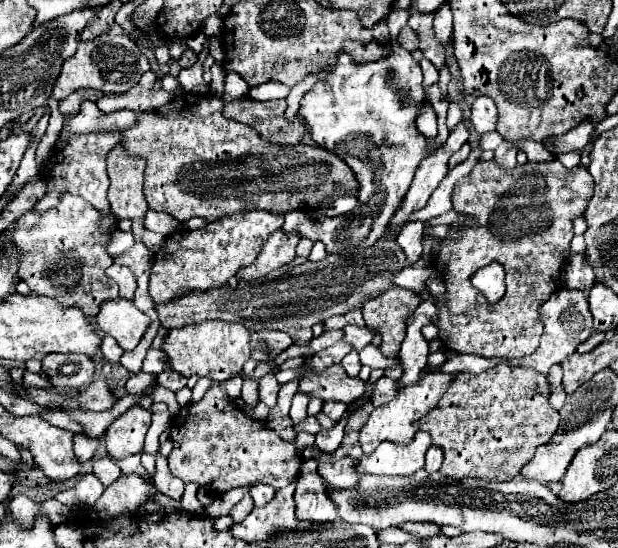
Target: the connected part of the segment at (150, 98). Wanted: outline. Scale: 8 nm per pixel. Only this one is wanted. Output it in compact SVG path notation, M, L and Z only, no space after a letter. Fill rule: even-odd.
M148 71L140 79L140 83L132 91L128 91L126 95L112 97L112 99L100 99L96 105L98 105L98 109L102 109L106 113L118 111L118 109L134 109L134 111L158 109L164 103L168 103L172 99L172 95L168 91L158 91L158 93L148 91L154 81L156 81L156 73L154 71Z

